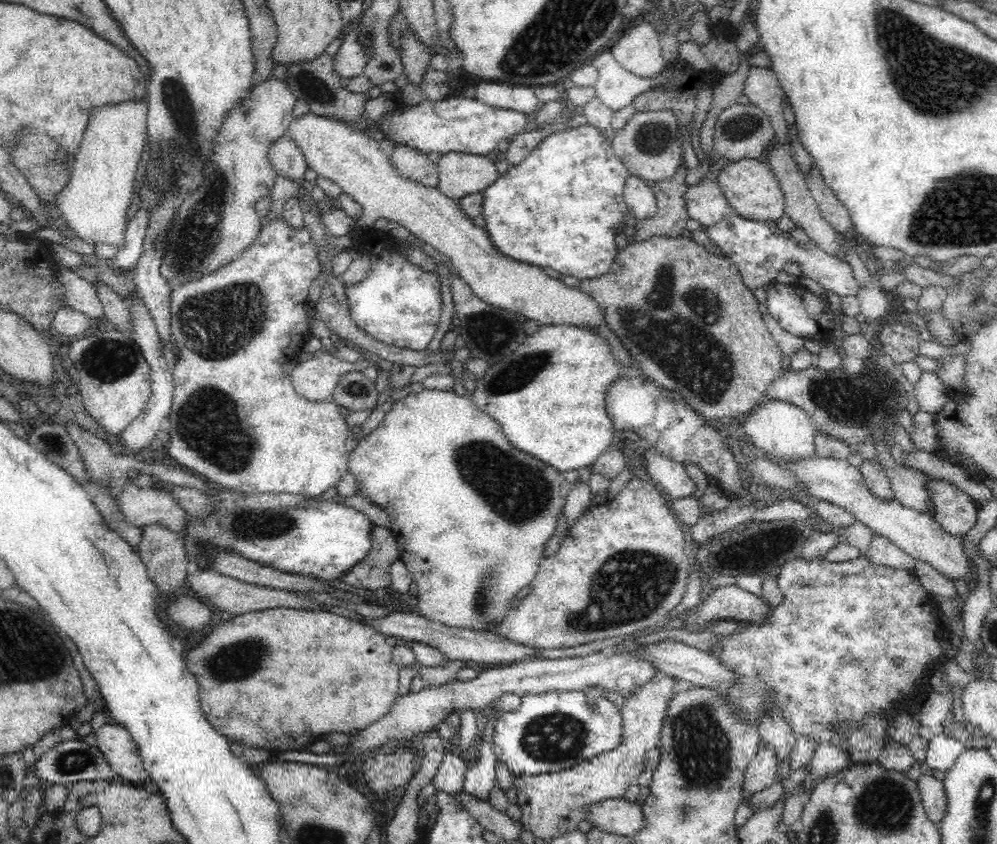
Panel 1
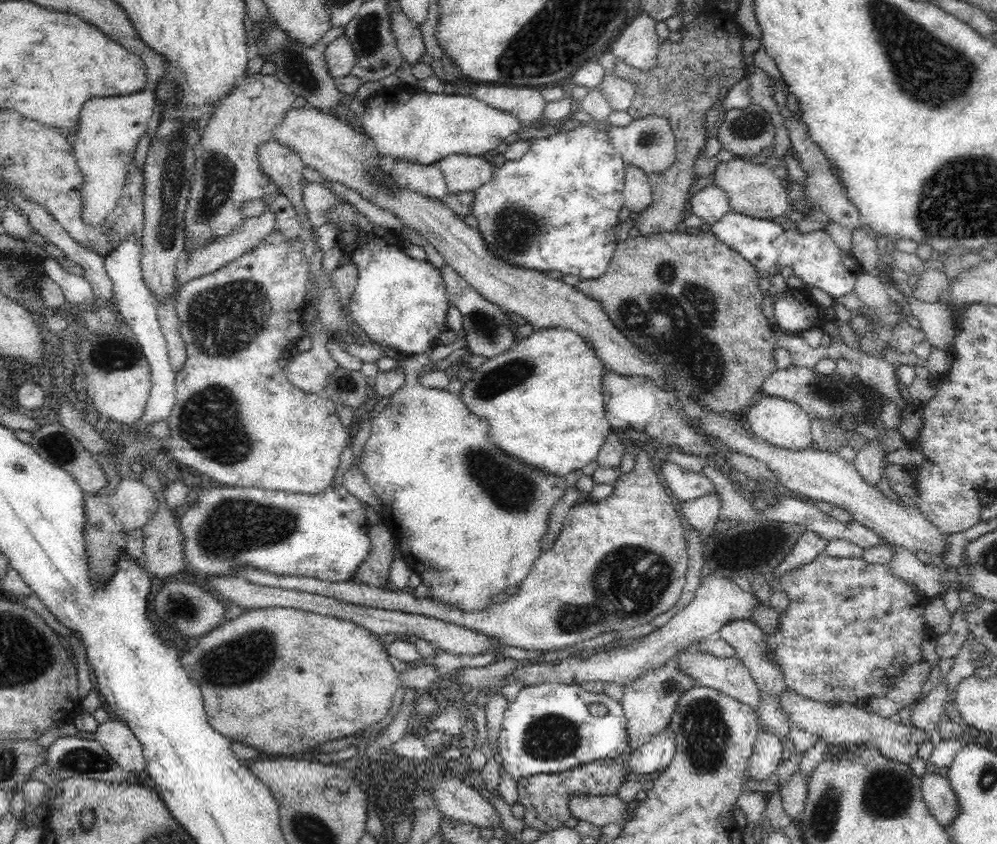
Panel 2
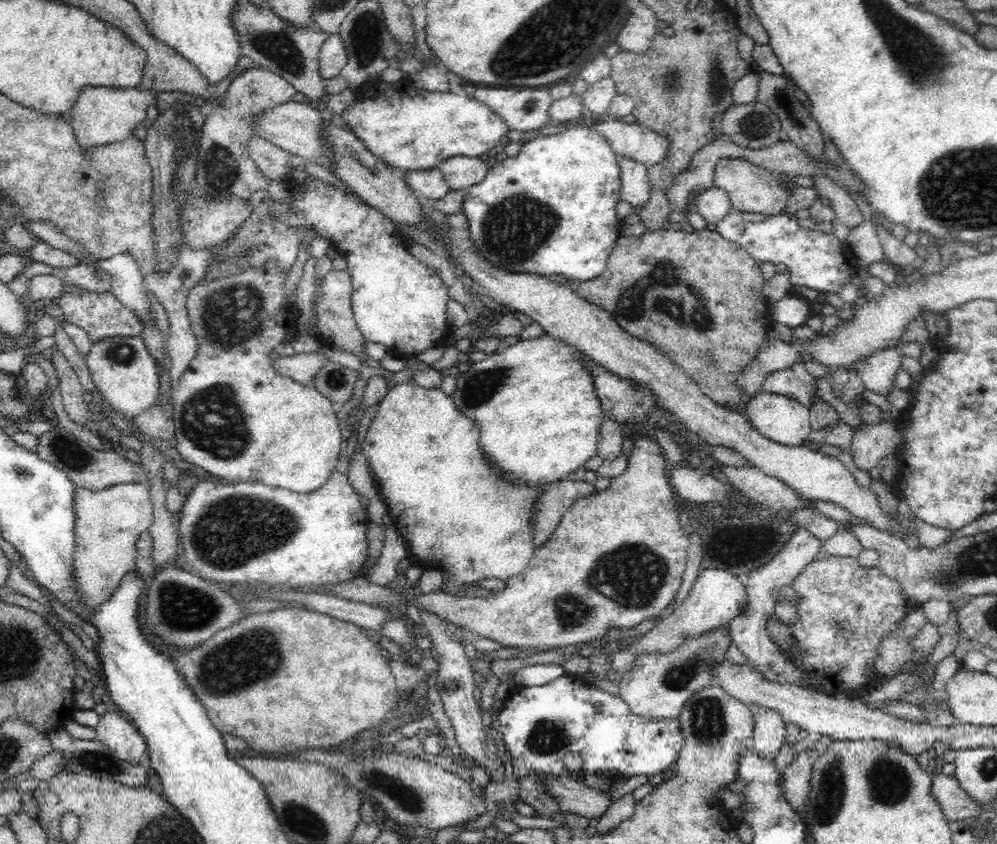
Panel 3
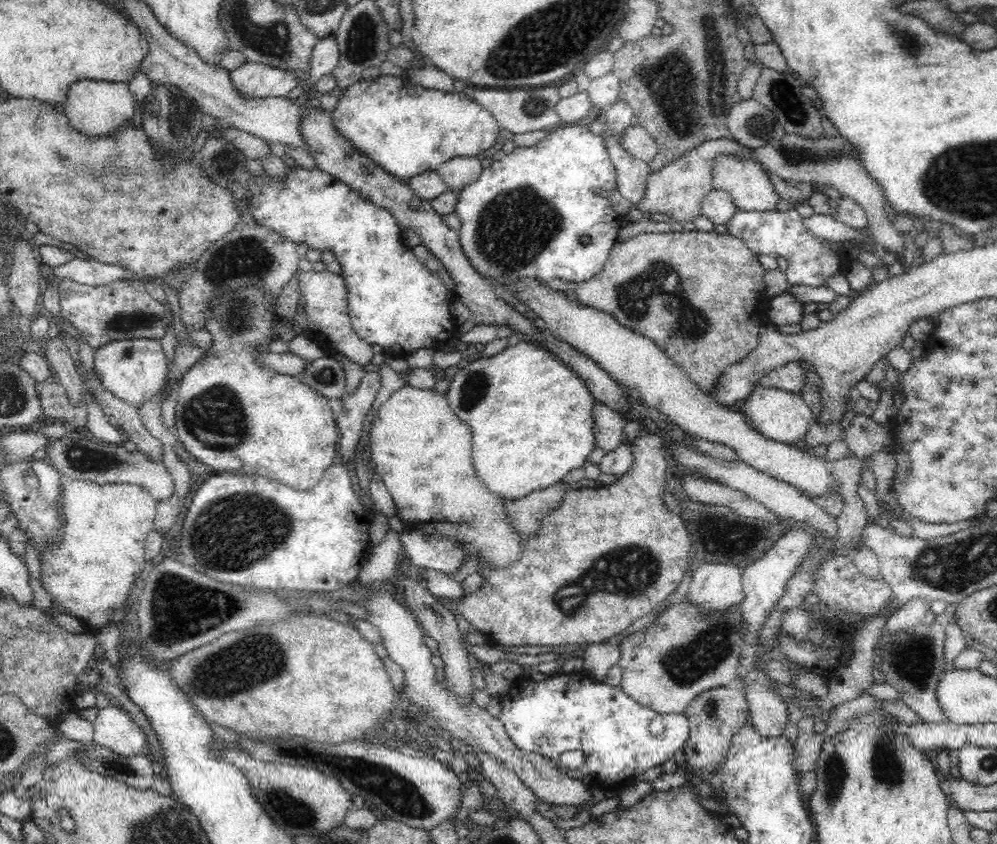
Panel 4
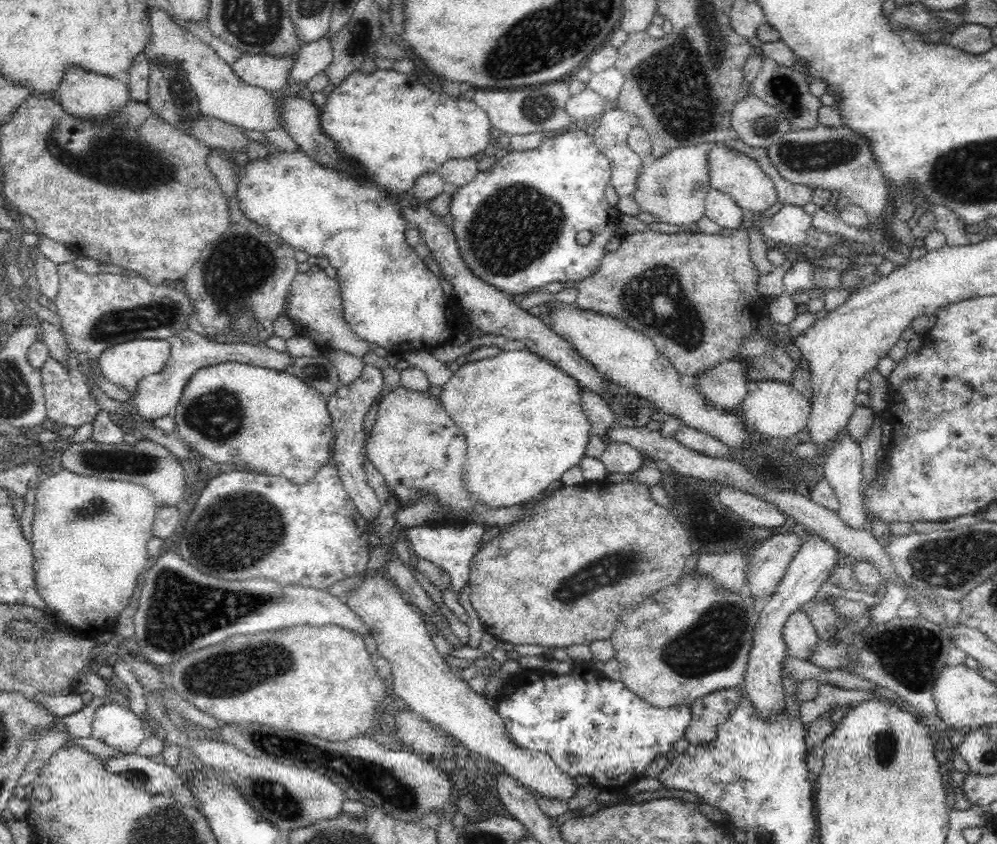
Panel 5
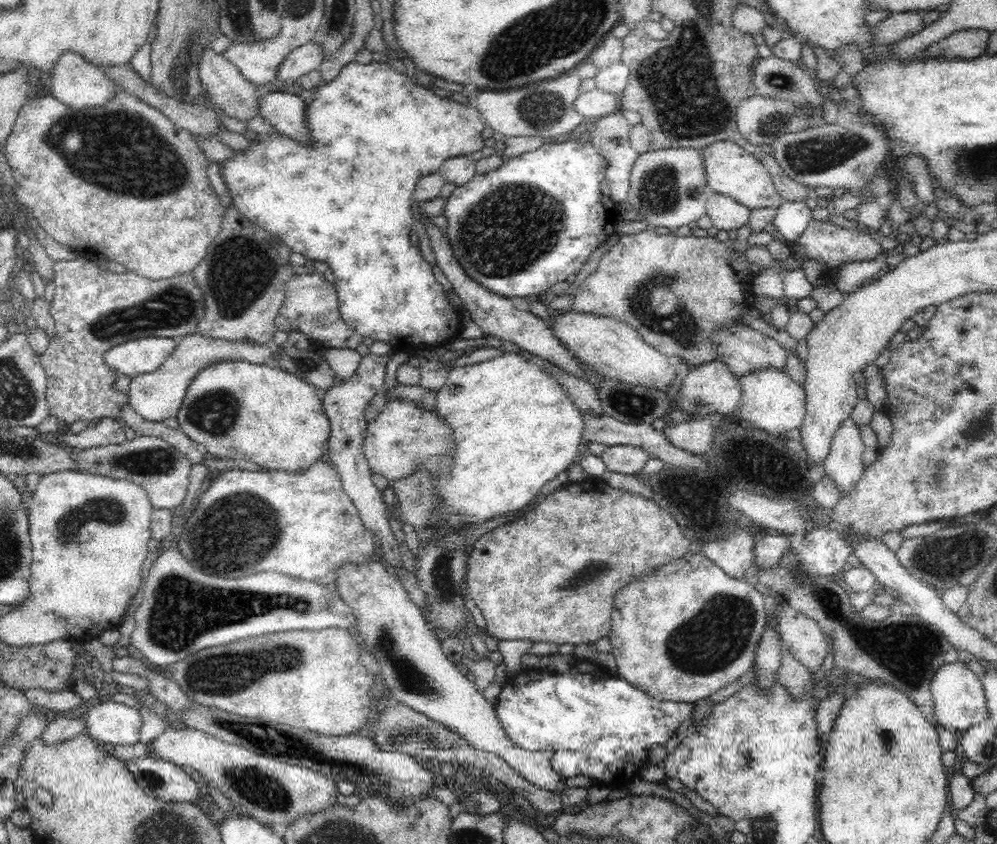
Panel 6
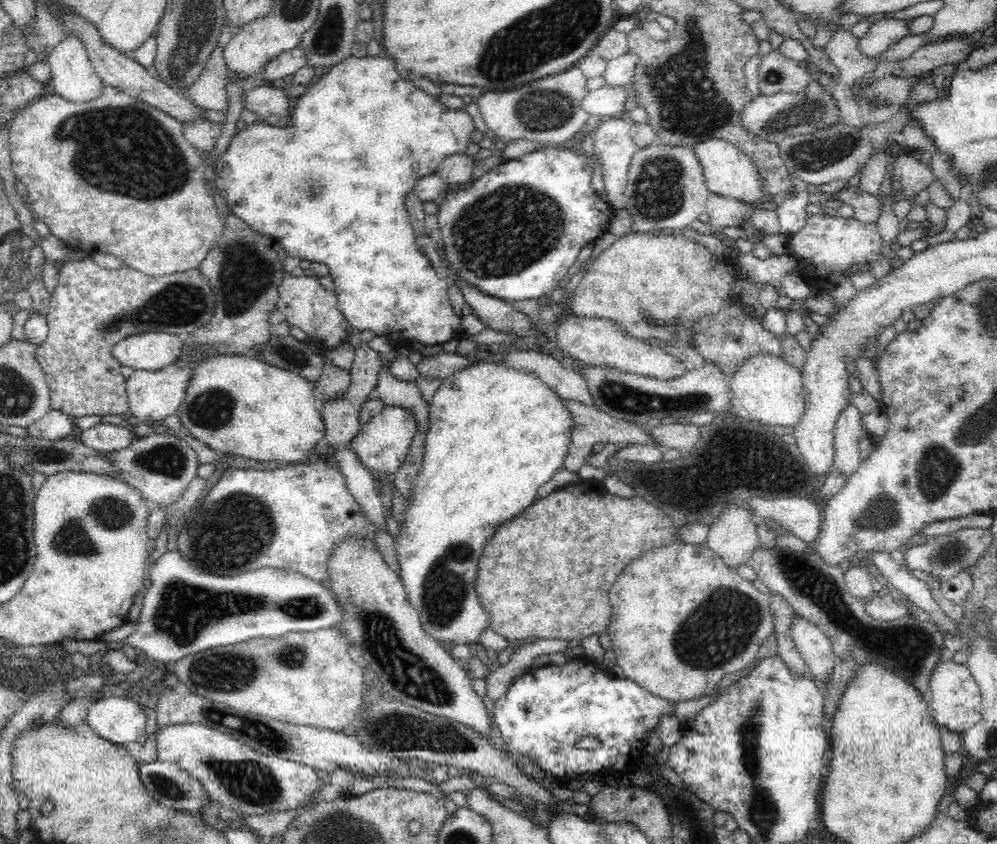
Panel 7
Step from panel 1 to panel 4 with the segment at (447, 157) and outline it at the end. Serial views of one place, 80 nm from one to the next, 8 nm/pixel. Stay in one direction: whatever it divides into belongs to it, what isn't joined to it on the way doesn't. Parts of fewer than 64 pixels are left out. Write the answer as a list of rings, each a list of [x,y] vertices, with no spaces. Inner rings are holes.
[[[456,157],[444,162],[437,168],[437,173],[447,184],[449,190],[461,191],[476,182],[484,168],[477,157]]]

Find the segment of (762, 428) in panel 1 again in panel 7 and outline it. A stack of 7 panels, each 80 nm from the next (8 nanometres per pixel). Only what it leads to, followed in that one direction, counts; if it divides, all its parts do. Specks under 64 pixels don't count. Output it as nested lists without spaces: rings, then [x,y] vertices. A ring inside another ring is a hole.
[[[756,355],[746,359],[736,372],[730,375],[732,410],[742,418],[750,418],[760,425],[794,427],[805,414],[805,399],[801,372],[774,355]]]

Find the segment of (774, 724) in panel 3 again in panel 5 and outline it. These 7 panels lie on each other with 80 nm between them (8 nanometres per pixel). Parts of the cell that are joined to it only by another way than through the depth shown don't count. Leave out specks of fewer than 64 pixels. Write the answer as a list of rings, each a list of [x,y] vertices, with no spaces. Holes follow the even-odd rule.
[[[806,533],[804,546],[794,556],[788,565],[781,583],[777,586],[776,594],[768,600],[763,610],[758,614],[758,621],[754,634],[752,634],[752,646],[747,660],[747,670],[743,679],[742,688],[750,699],[756,715],[762,717],[762,721],[773,721],[778,715],[785,712],[785,695],[783,678],[781,673],[781,660],[786,656],[786,643],[783,639],[783,626],[789,614],[802,611],[803,606],[814,599],[816,592],[830,572],[836,566],[838,552],[828,542],[817,535]]]

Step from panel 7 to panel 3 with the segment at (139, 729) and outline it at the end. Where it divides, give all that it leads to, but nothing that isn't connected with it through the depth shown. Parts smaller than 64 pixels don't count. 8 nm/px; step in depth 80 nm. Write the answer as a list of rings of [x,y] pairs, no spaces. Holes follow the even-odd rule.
[[[109,709],[95,728],[97,739],[120,760],[137,765],[147,757],[144,737],[120,712]]]

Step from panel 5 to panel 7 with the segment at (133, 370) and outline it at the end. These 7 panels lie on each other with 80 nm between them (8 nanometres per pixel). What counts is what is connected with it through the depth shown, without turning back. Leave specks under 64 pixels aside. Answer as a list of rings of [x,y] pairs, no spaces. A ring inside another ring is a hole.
[[[148,331],[117,342],[110,353],[120,366],[154,372],[174,362],[183,346],[178,335]]]

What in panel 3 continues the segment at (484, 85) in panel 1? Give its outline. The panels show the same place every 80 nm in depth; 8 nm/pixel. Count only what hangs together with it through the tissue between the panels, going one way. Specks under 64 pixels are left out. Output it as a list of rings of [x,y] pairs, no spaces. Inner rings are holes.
[[[477,88],[475,99],[488,105],[508,125],[509,130],[534,130],[549,124],[548,108],[553,100],[546,88]]]

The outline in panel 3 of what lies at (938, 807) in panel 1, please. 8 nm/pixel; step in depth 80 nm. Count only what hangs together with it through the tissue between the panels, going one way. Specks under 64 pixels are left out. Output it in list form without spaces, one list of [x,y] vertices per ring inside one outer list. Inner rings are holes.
[[[938,774],[930,777],[930,795],[940,805],[946,823],[976,816],[980,807],[960,788],[952,775]]]

